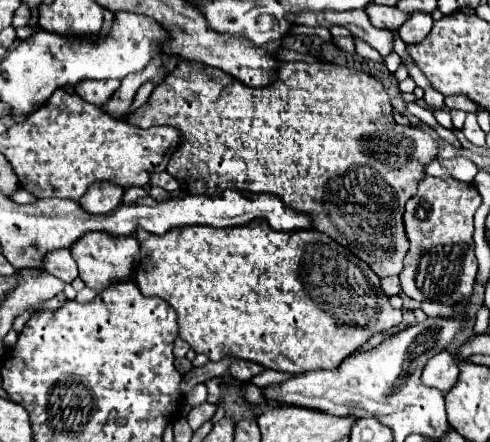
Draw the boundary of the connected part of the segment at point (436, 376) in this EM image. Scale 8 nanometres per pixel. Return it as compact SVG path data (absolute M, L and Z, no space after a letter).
M443 350L441 354L433 356L433 358L425 364L423 374L421 374L421 382L423 382L425 386L437 388L437 390L441 390L443 394L447 394L447 392L455 386L457 376L459 376L457 360L455 360L447 350Z

